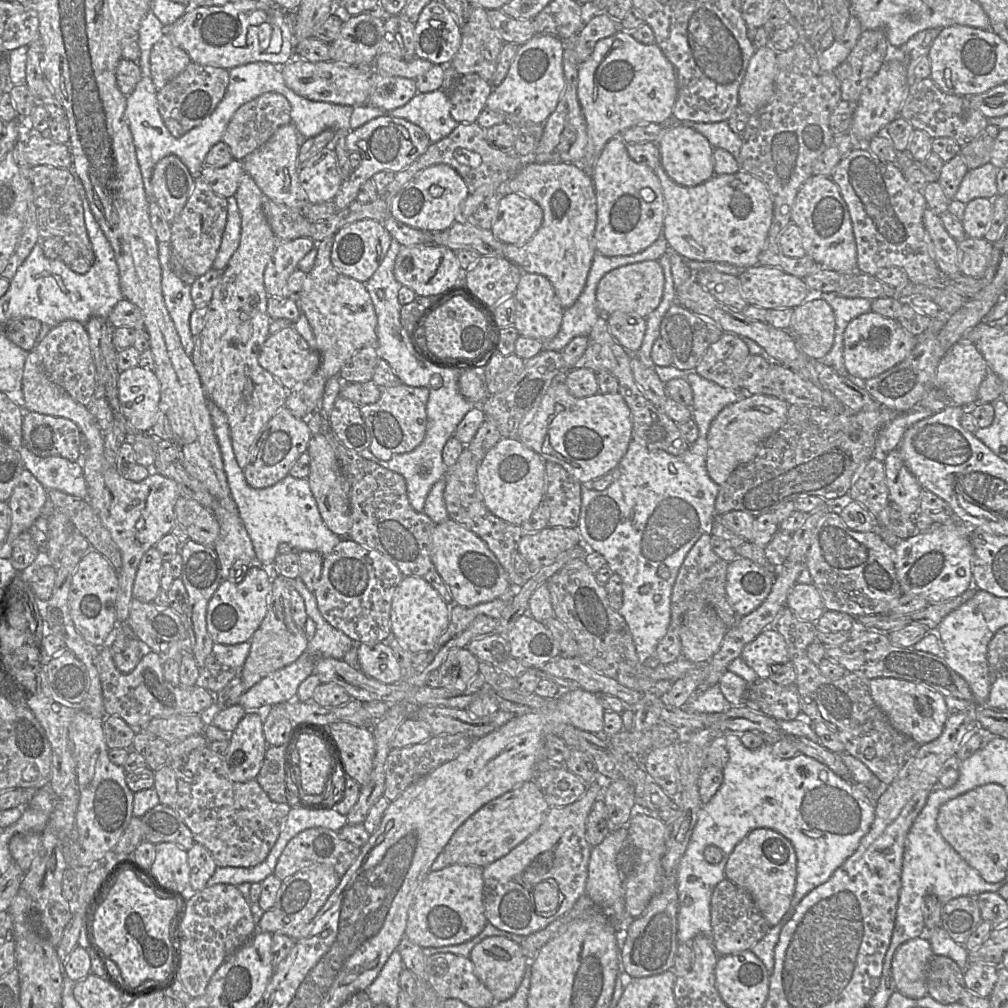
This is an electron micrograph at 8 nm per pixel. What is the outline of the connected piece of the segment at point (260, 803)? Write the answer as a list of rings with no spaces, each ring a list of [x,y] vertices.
[[[209,746],[195,749],[178,759],[172,759],[169,766],[177,779],[177,801],[174,810],[191,831],[194,842],[209,850],[217,867],[250,868],[267,858],[292,808],[290,804],[273,802],[255,779],[244,783],[229,780],[224,775],[223,756],[213,753]]]

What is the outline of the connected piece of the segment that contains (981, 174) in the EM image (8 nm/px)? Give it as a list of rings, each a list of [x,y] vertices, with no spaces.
[[[986,163],[974,169],[968,169],[963,177],[954,200],[967,204],[975,198],[994,199],[997,193],[996,176],[998,168]]]

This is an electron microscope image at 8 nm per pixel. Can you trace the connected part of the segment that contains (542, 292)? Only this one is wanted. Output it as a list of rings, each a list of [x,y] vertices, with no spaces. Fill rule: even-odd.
[[[522,273],[513,297],[516,309],[514,327],[519,336],[536,339],[544,343],[557,335],[565,309],[562,307],[551,282],[545,276],[535,273]]]

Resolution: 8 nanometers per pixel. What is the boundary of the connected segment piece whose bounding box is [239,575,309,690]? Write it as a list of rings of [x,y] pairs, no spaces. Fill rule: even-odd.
[[[281,575],[275,576],[272,580],[272,591],[268,612],[259,628],[251,638],[251,648],[243,667],[239,670],[239,675],[245,686],[245,690],[250,689],[269,674],[279,670],[294,661],[306,650],[308,637],[302,628],[299,628],[292,617],[290,581]]]

